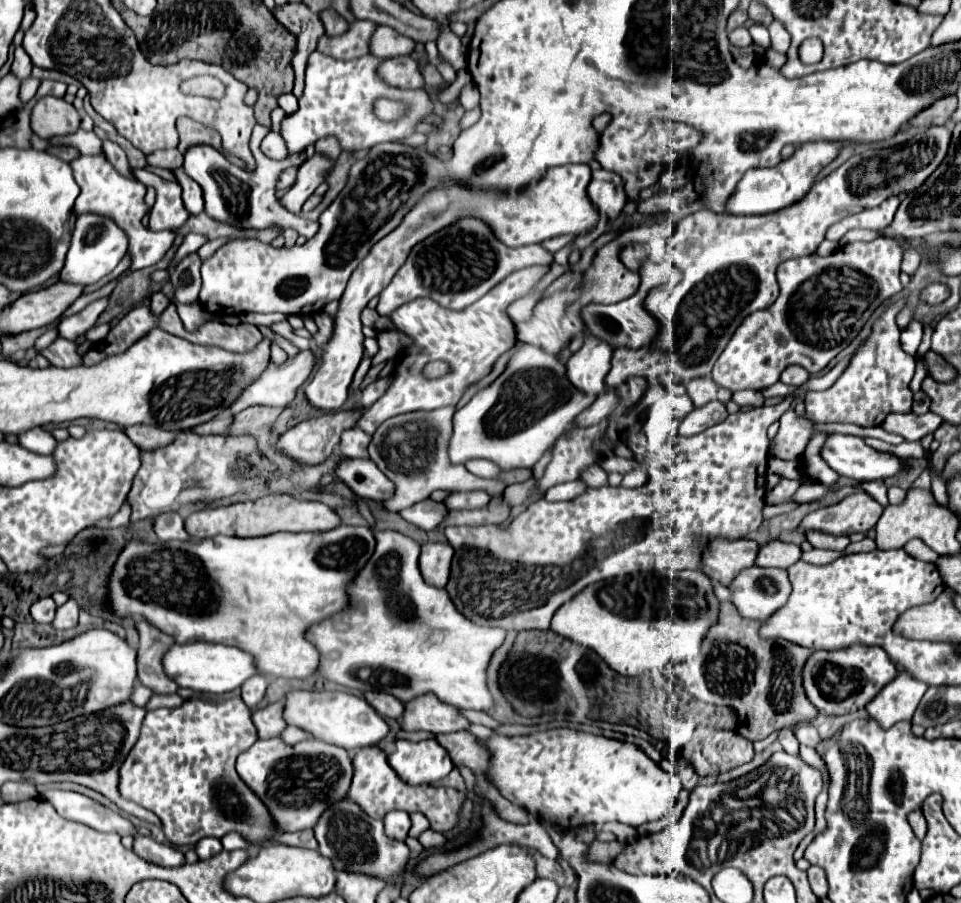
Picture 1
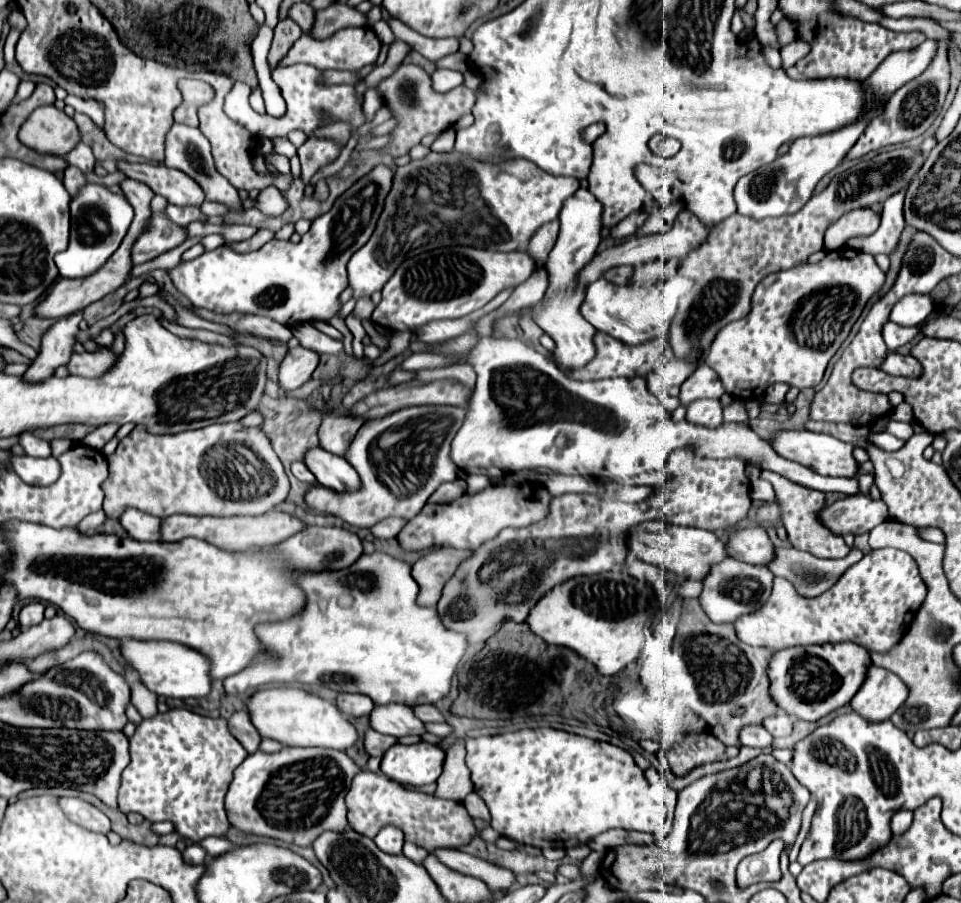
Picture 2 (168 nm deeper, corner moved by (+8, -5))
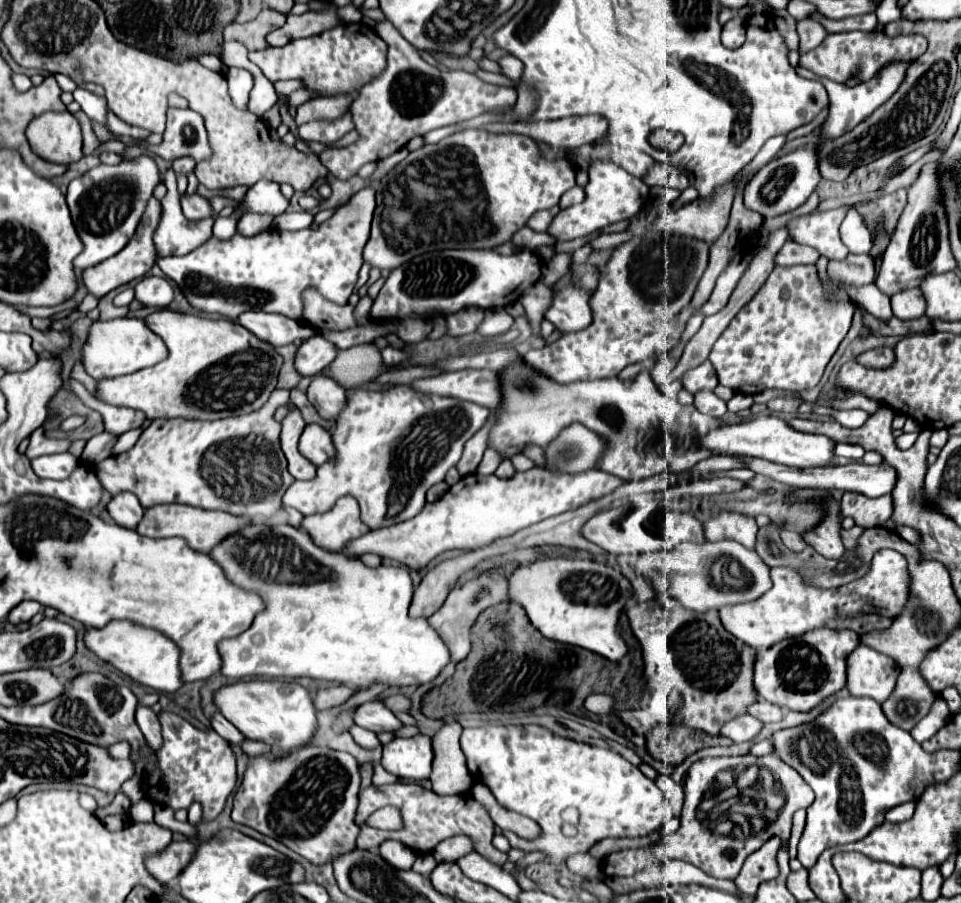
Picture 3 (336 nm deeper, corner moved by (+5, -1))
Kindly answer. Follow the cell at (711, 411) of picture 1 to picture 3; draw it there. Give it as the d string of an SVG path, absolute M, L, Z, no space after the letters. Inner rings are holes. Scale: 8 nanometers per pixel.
M698 391L694 395L694 407L700 413L712 415L712 417L724 417L726 413L726 403L720 397L716 397L712 391Z

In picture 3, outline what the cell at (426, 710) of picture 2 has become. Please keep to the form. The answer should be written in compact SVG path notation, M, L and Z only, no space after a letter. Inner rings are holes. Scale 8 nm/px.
M390 695L386 699L382 699L392 711L402 711L402 713L410 713L410 707L412 707L412 701L404 695Z

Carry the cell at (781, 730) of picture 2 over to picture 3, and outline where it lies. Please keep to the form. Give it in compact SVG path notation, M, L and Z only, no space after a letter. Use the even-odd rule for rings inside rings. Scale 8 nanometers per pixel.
M758 701L754 703L754 707L748 707L748 713L754 715L756 719L760 719L762 723L776 723L776 721L782 721L784 719L784 711L768 701Z

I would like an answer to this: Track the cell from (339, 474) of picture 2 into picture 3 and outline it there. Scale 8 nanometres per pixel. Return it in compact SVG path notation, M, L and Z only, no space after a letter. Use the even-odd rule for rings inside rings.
M306 425L300 437L300 453L316 467L334 461L336 447L330 439L330 433L320 425Z

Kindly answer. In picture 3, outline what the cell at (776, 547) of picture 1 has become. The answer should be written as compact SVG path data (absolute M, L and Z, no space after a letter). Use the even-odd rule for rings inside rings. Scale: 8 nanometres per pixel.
M722 511L718 515L712 515L704 523L704 533L708 535L708 541L738 541L746 549L756 547L756 535L758 535L758 525L754 517L746 517L740 513L728 513Z

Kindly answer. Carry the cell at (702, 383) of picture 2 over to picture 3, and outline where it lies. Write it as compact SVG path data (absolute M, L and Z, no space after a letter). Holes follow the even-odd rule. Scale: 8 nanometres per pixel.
M704 361L700 367L686 371L684 377L682 377L682 385L690 393L698 393L698 391L704 391L704 389L712 391L718 385L718 377L716 377L712 363Z

